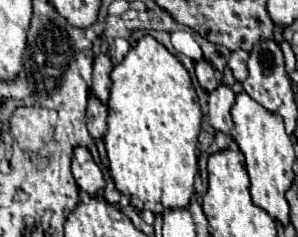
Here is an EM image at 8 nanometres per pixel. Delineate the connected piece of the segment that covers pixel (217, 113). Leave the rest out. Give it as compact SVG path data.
M220 84L208 98L208 106L210 106L210 114L208 114L208 120L210 120L210 126L216 130L216 132L224 132L224 134L230 134L232 130L232 116L230 116L230 108L234 106L234 100L236 100L236 94Z

